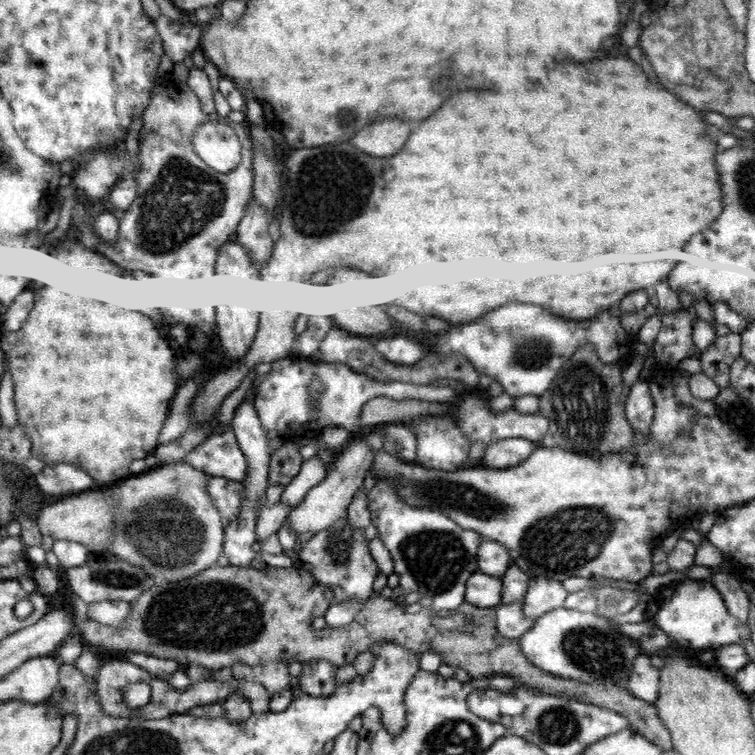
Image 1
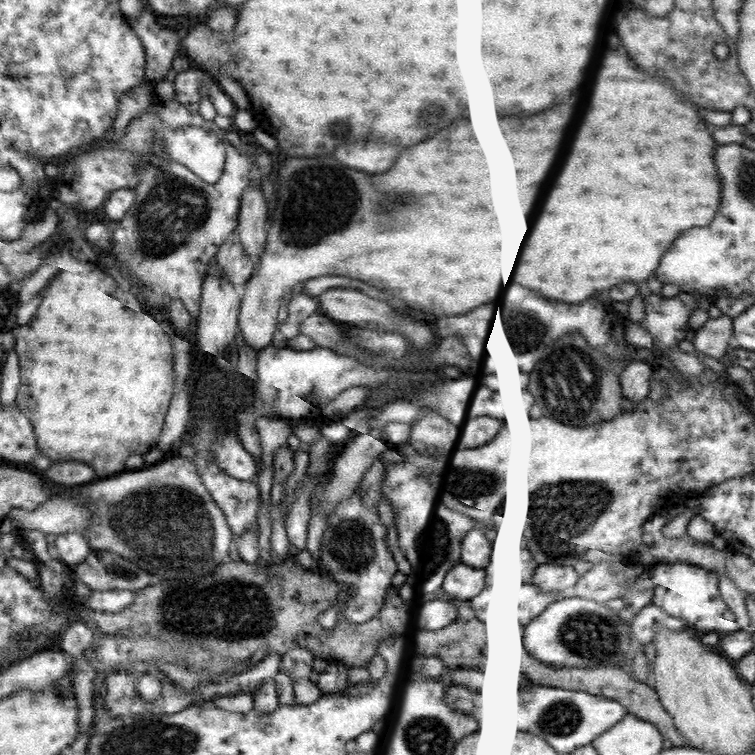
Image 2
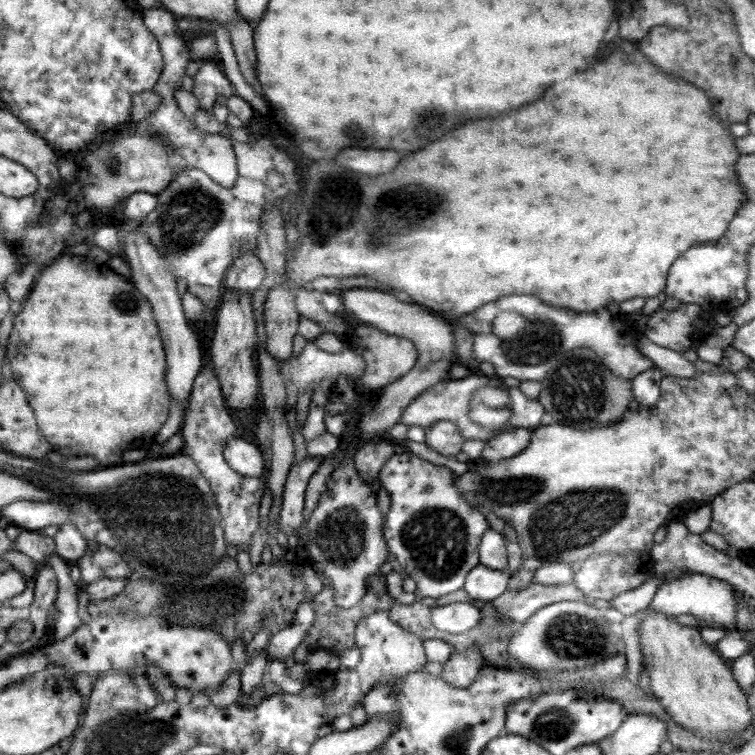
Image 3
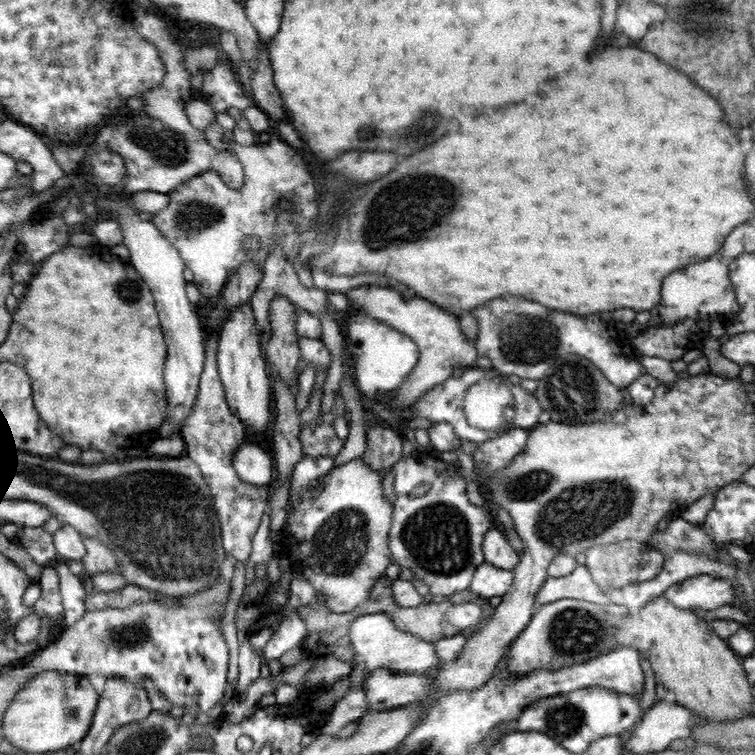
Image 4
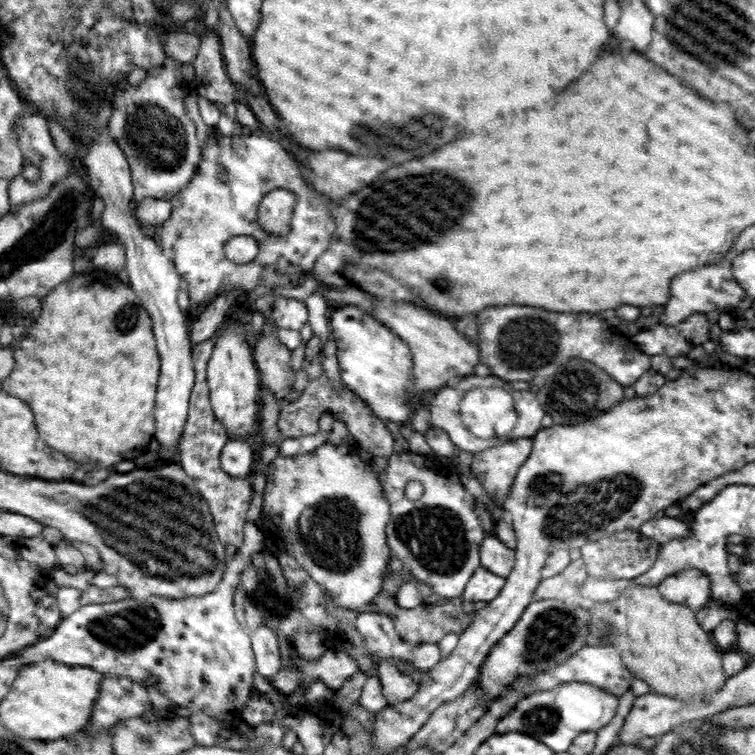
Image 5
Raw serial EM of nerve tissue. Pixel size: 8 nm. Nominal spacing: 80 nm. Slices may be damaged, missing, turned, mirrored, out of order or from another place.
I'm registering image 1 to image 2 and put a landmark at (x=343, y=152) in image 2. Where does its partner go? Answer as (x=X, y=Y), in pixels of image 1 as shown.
(x=354, y=141)

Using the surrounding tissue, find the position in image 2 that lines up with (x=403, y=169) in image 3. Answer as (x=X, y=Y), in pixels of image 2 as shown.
(x=395, y=169)

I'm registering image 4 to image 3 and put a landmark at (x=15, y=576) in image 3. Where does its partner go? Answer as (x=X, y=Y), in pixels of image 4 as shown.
(x=18, y=573)

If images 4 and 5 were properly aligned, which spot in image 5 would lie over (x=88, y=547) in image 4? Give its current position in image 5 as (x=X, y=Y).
(x=88, y=553)

